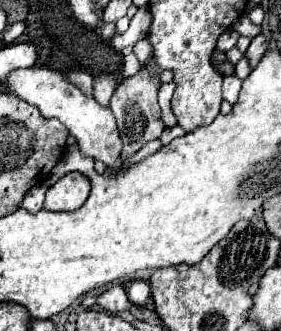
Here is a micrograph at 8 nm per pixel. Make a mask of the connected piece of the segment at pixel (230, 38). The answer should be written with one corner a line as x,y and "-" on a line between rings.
227,29
227,31
219,37
219,41
217,41
219,51
227,53
229,49
233,49
233,47
235,47
235,43
237,43
237,39
239,39
239,33
237,33
237,31
233,31
233,29

